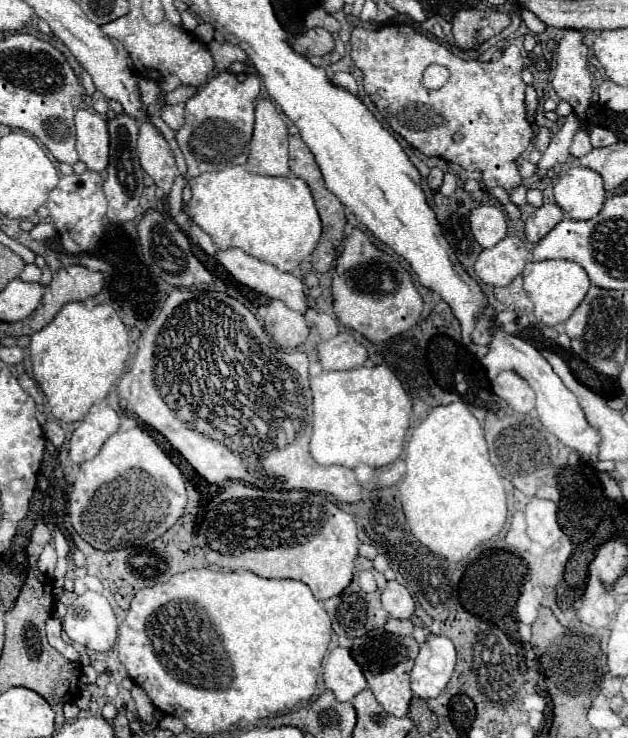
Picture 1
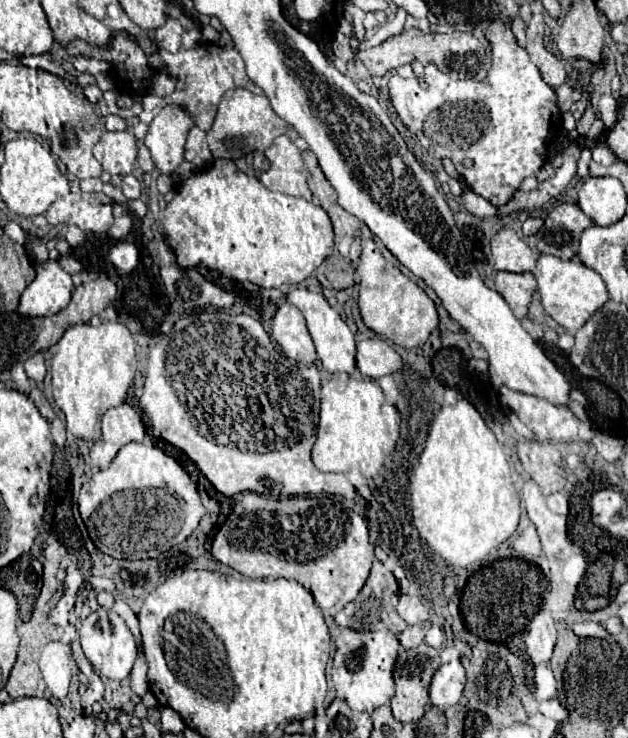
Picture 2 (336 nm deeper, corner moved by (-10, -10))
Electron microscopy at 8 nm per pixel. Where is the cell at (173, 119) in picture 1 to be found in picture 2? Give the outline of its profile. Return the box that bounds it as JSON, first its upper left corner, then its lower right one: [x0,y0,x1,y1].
[184,126,212,168]

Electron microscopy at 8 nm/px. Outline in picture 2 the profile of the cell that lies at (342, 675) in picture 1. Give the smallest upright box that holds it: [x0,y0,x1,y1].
[332,628,398,712]

